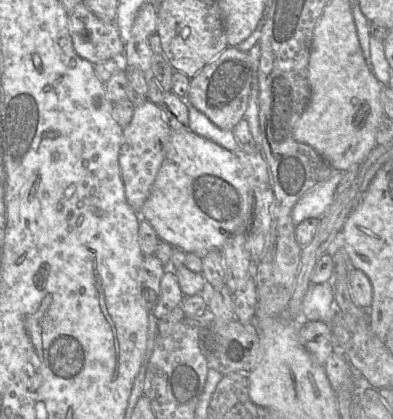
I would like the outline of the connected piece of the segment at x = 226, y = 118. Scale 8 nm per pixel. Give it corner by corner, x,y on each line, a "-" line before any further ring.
228,46
190,80
186,101
202,112
217,127
232,130
247,109
253,77
252,61
247,52

